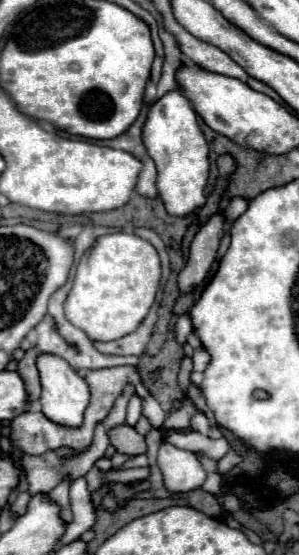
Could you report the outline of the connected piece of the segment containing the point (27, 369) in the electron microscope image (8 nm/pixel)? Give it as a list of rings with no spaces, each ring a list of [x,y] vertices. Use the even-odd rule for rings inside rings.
[[[32,347],[32,349],[26,351],[24,359],[18,363],[18,373],[26,383],[30,401],[36,401],[40,397],[40,375],[38,375],[38,369],[36,369],[38,355],[40,355],[40,351],[36,347]]]

